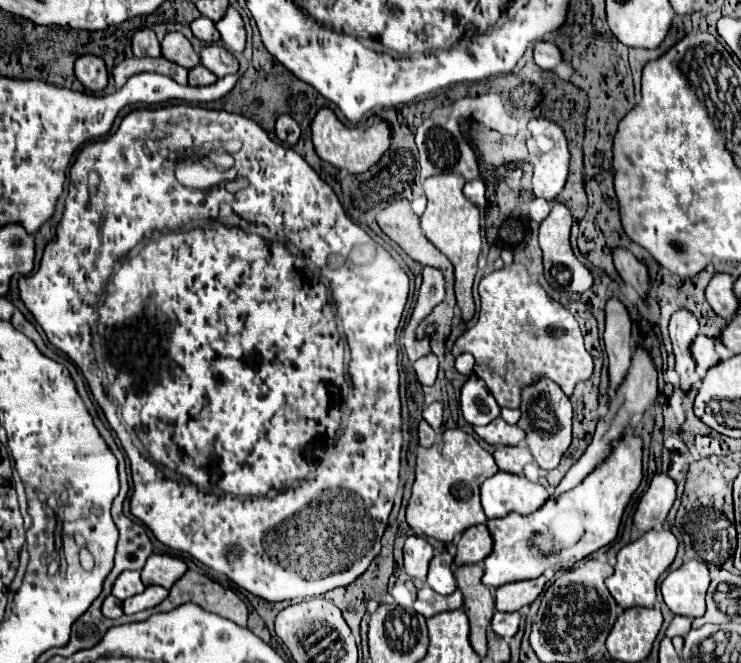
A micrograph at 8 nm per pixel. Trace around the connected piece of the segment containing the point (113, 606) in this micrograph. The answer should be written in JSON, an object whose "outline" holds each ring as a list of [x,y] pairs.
{"outline":[[[108,596],[106,600],[104,600],[104,604],[102,604],[102,614],[106,616],[106,618],[120,618],[124,612],[122,612],[122,602],[116,598],[116,596]]]}

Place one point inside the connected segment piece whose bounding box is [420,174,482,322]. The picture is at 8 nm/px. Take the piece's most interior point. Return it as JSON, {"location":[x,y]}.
{"location":[450,222]}

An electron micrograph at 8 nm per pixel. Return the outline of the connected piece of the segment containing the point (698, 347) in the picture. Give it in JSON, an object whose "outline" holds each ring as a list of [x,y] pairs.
{"outline":[[[698,334],[694,338],[694,344],[690,344],[690,352],[694,352],[694,362],[702,370],[708,370],[710,366],[714,366],[718,362],[718,354],[714,350],[714,344],[704,334]]]}

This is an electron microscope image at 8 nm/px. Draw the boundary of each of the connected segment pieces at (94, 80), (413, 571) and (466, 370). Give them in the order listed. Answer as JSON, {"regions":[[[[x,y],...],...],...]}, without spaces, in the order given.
{"regions":[[[[84,54],[76,60],[76,78],[82,82],[84,88],[92,92],[100,92],[108,84],[108,72],[104,60],[94,54]]],[[[408,536],[404,544],[404,572],[416,580],[426,580],[434,548],[420,536]]],[[[460,354],[456,358],[456,370],[464,376],[470,376],[472,374],[472,366],[474,366],[474,358],[470,354]]]]}

